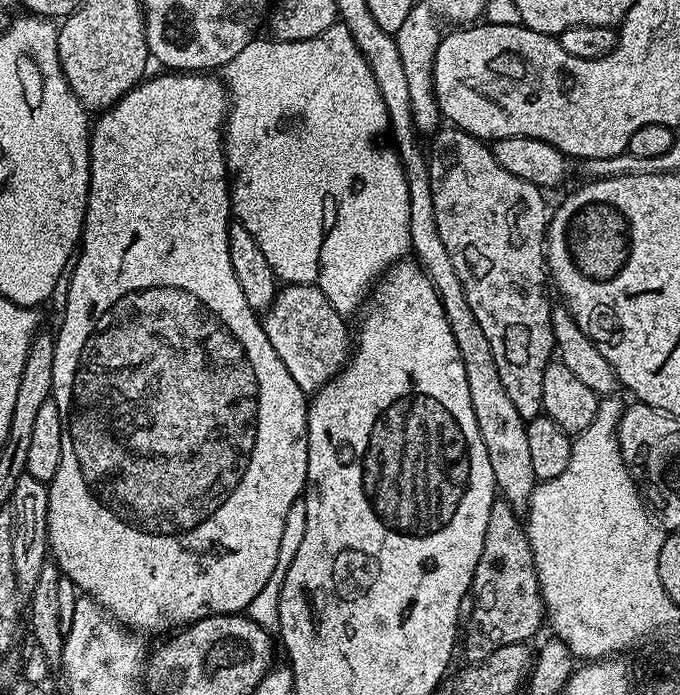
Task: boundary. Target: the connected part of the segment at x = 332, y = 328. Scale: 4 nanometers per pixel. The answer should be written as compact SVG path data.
M284 284L273 298L272 305L263 313L262 323L266 330L266 338L270 338L270 346L274 346L274 354L282 358L282 366L290 370L290 378L294 378L294 382L298 382L298 386L306 394L315 394L322 386L326 386L326 382L338 375L350 359L350 328L344 325L347 324L345 317L341 316L338 310L334 310L334 306L330 306L330 298L326 298L326 294L322 294L322 290L318 290L312 284Z

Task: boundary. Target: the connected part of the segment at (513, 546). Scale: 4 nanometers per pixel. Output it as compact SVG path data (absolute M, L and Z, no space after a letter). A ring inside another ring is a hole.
M502 498L490 506L490 518L486 522L486 542L482 542L482 558L474 570L472 609L462 628L462 652L465 661L477 664L498 650L498 646L523 644L545 623L544 599L536 577L536 563L528 533L517 513Z

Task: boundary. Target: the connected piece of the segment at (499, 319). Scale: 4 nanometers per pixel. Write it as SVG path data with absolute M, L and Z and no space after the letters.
M444 126L431 137L430 156L428 161L428 173L430 174L430 190L434 194L434 222L438 222L438 235L450 254L450 262L454 262L454 270L458 270L458 278L462 278L462 290L466 290L466 302L470 302L470 310L474 310L474 318L478 318L478 326L486 334L490 342L490 351L494 354L494 363L498 366L498 378L502 378L502 386L506 389L506 395L510 402L514 402L518 414L522 414L524 421L530 421L542 412L542 374L546 366L553 359L556 343L552 333L553 301L548 301L548 292L544 289L546 284L546 241L548 239L548 222L550 219L550 204L544 201L545 193L536 184L526 182L510 170L502 170L502 166L496 161L496 155L485 141L469 132L463 132L455 126Z

